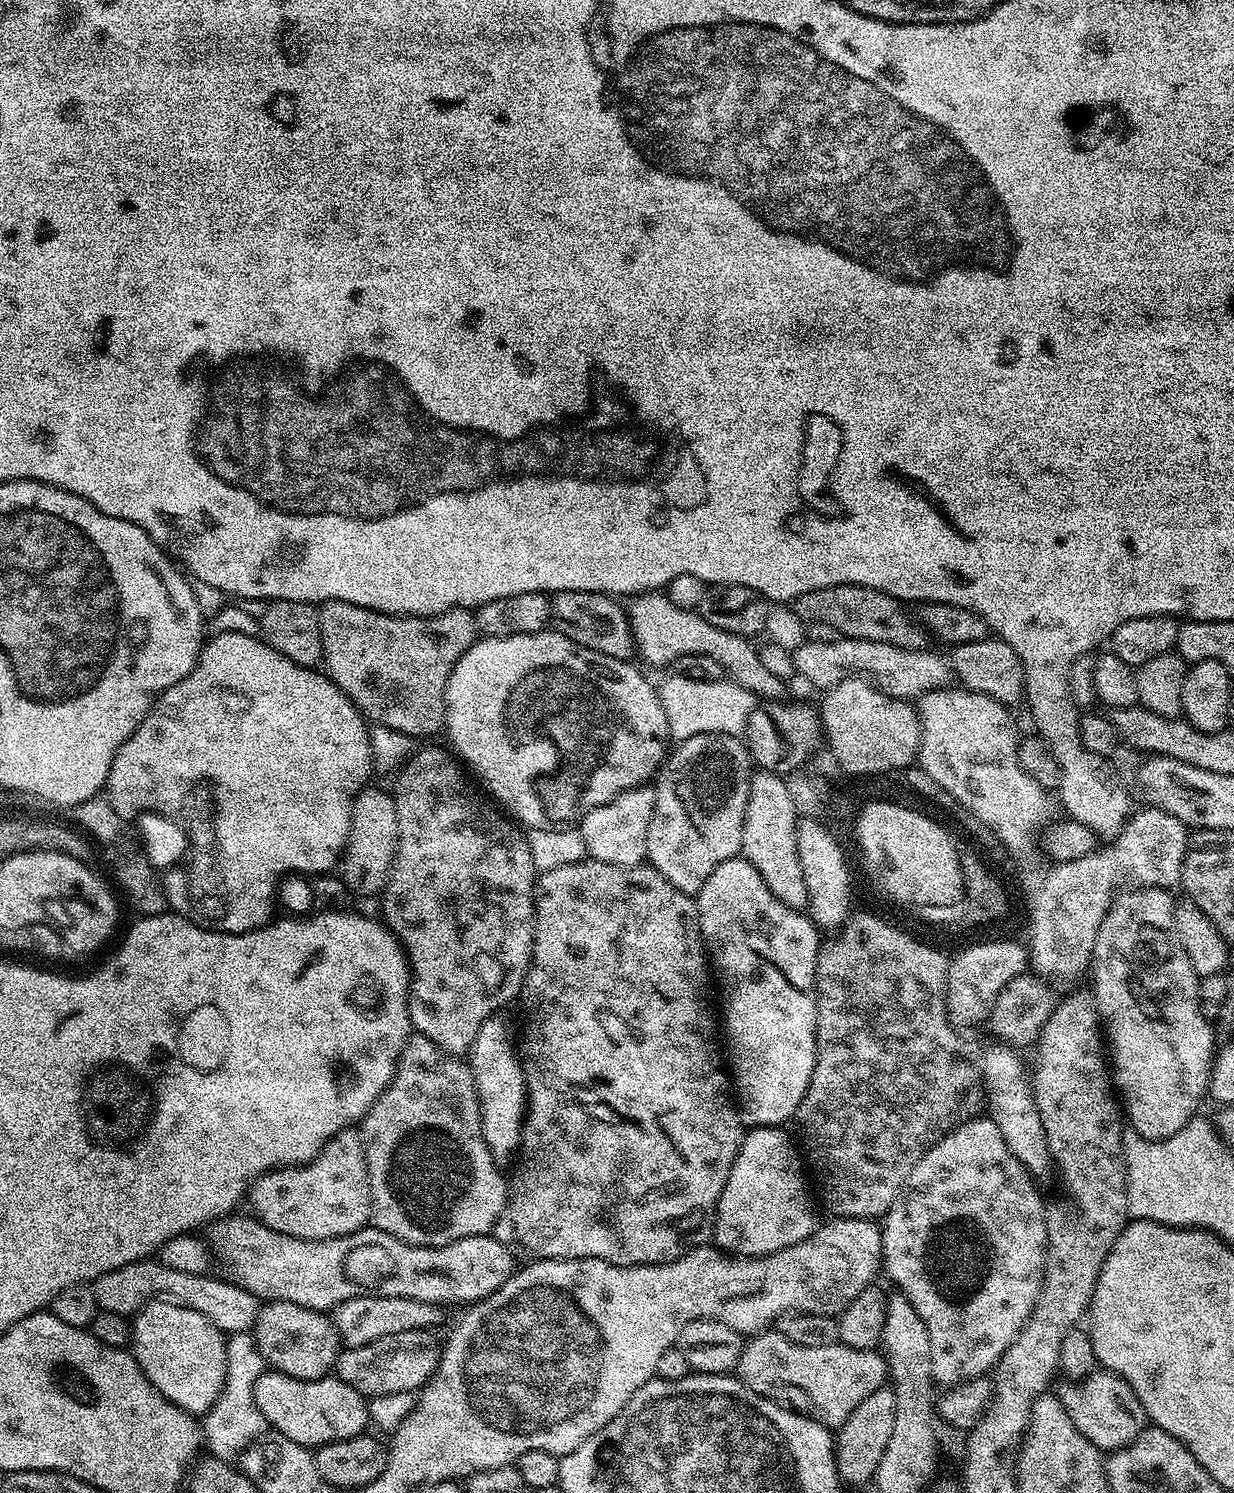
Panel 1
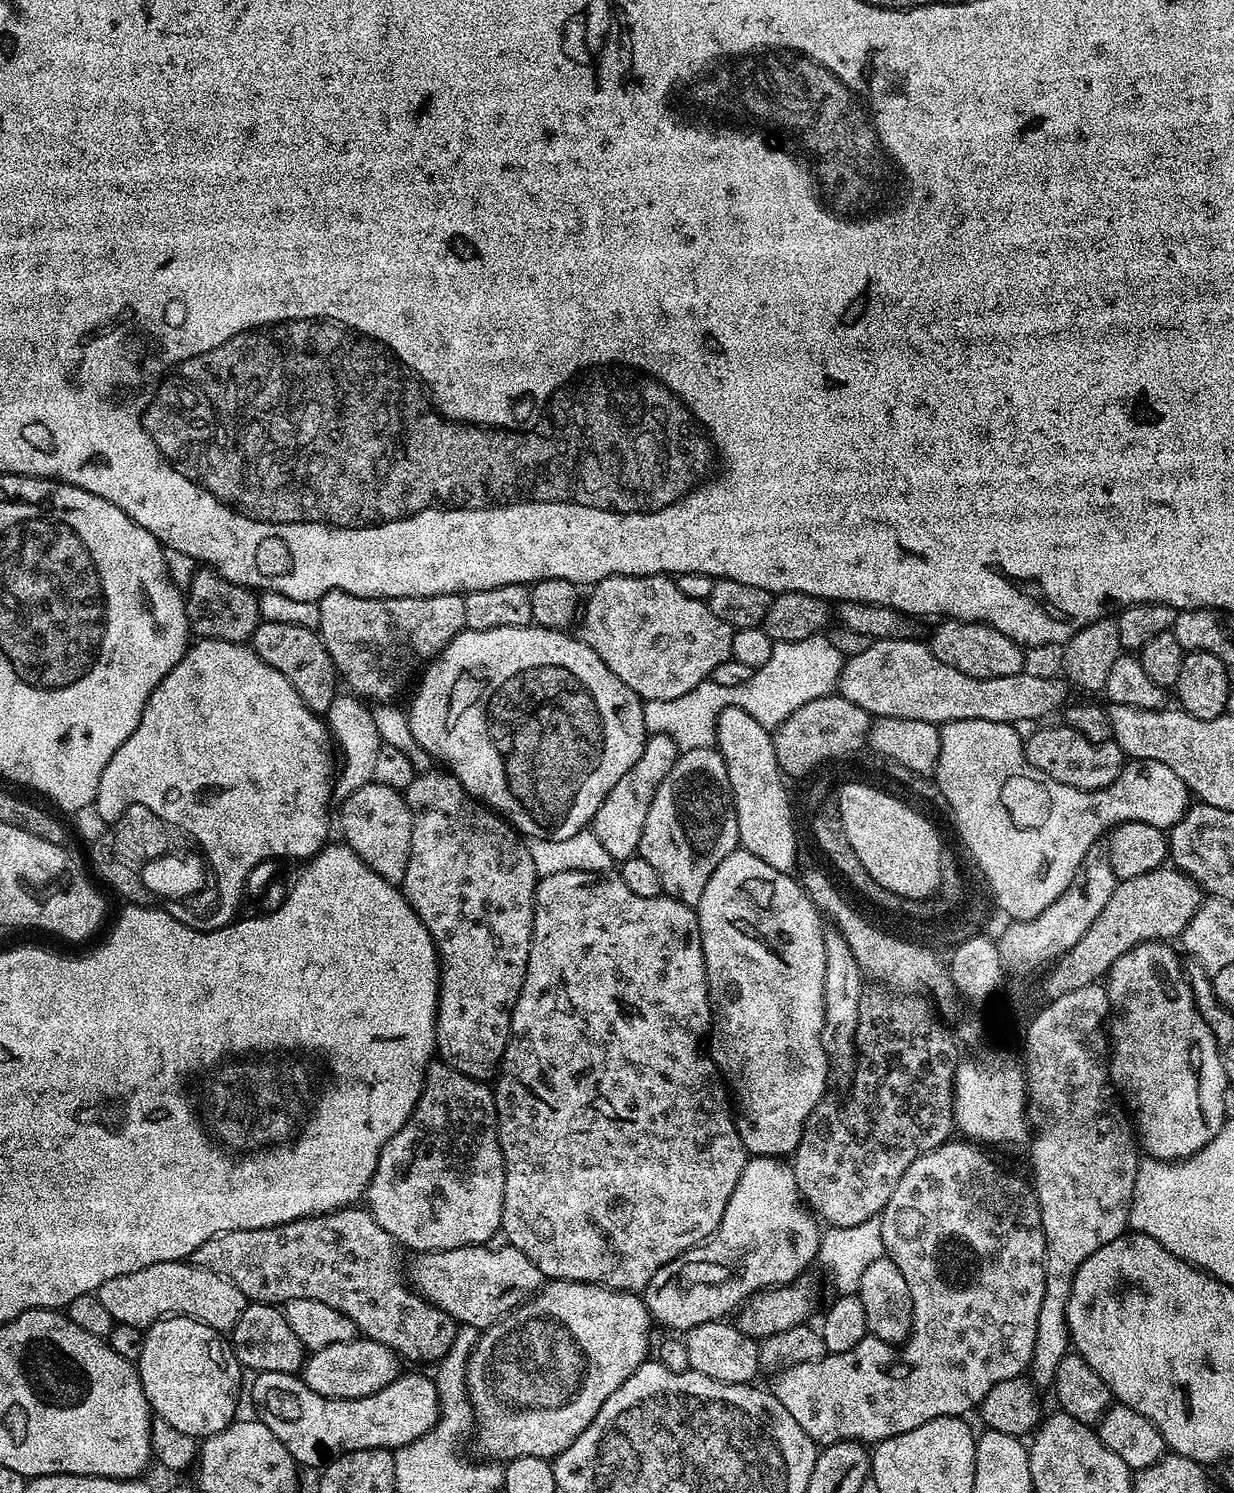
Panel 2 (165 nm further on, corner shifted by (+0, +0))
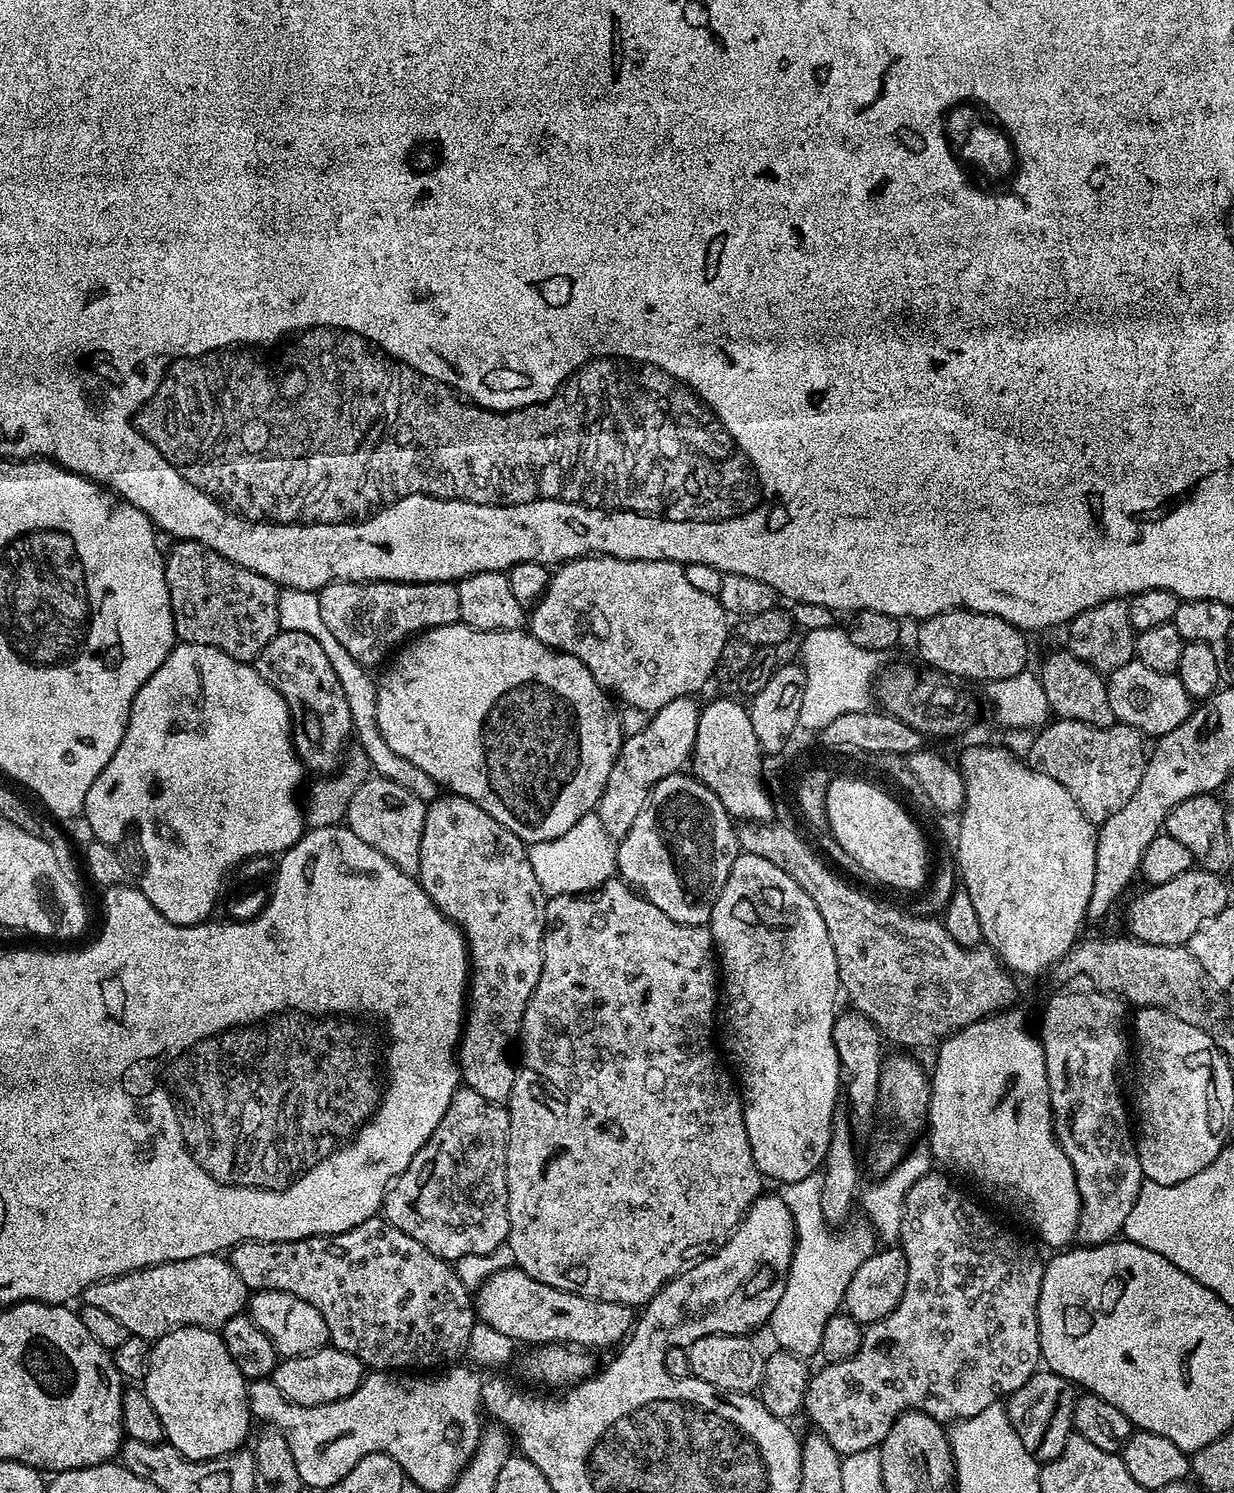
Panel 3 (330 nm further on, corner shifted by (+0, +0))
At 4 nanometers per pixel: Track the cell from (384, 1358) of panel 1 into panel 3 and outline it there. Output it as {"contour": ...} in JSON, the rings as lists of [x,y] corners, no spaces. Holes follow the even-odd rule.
{"contour":[[[331,1346],[319,1348],[316,1352],[311,1352],[309,1356],[289,1356],[281,1359],[275,1370],[272,1371],[270,1377],[274,1386],[278,1386],[278,1390],[292,1404],[300,1404],[303,1408],[310,1406],[318,1406],[326,1402],[334,1402],[346,1398],[350,1394],[354,1394],[354,1390],[358,1390],[358,1386],[364,1380],[366,1375],[365,1364],[354,1354],[343,1352]]]}

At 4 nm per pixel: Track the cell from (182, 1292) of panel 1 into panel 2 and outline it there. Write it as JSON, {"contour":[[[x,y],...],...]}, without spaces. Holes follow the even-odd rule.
{"contour":[[[183,1260],[158,1262],[154,1266],[134,1270],[134,1274],[118,1274],[118,1278],[110,1278],[102,1282],[95,1295],[102,1302],[102,1306],[106,1306],[113,1322],[118,1324],[138,1326],[147,1330],[155,1320],[163,1320],[166,1316],[189,1316],[190,1319],[202,1322],[221,1334],[231,1333],[238,1318],[242,1318],[242,1310],[250,1303],[242,1294],[242,1290],[238,1290],[238,1286],[234,1286],[234,1282],[230,1282],[225,1276],[219,1276]]]}

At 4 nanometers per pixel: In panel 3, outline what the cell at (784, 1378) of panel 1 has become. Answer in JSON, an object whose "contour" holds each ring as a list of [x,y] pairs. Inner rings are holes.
{"contour":[[[936,1170],[929,1171],[923,1176],[906,1194],[904,1203],[904,1217],[900,1226],[898,1246],[904,1252],[908,1277],[906,1278],[906,1290],[900,1299],[900,1305],[890,1315],[881,1320],[867,1325],[863,1329],[864,1337],[858,1349],[849,1360],[838,1360],[825,1363],[820,1373],[813,1375],[808,1382],[808,1389],[804,1394],[803,1411],[808,1412],[812,1419],[811,1427],[822,1433],[826,1442],[834,1446],[834,1450],[844,1456],[854,1454],[858,1450],[876,1448],[884,1443],[884,1439],[890,1434],[894,1422],[904,1412],[913,1410],[924,1412],[927,1416],[933,1416],[941,1422],[955,1422],[965,1420],[982,1410],[986,1406],[997,1403],[1001,1398],[1012,1395],[1018,1386],[1035,1374],[1041,1367],[1042,1357],[1040,1355],[1040,1331],[1038,1330],[1038,1298],[1040,1287],[1044,1277],[1045,1261],[1024,1240],[1019,1240],[1012,1232],[1007,1232],[1000,1224],[995,1224],[990,1217],[984,1216],[984,1212],[972,1200],[967,1200],[950,1181],[944,1176],[939,1176]]]}

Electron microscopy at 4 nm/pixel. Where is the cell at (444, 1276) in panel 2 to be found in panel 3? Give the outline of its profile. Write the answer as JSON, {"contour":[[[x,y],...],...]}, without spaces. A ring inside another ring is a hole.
{"contour":[[[515,1266],[498,1270],[489,1280],[485,1280],[475,1289],[474,1312],[479,1323],[494,1326],[494,1330],[506,1334],[506,1338],[514,1342],[520,1343],[521,1340],[524,1346],[567,1344],[581,1350],[597,1350],[596,1348],[608,1348],[611,1344],[619,1345],[634,1328],[634,1312],[629,1305],[590,1300],[587,1296],[563,1292],[554,1286],[546,1286],[546,1282],[530,1278],[530,1274]]]}

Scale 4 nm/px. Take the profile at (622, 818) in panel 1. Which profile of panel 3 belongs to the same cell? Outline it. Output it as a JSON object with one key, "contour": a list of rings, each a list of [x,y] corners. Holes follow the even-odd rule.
{"contour":[[[691,696],[674,698],[670,702],[666,702],[666,706],[651,713],[648,717],[648,725],[642,730],[638,730],[638,734],[625,736],[624,745],[620,747],[620,753],[614,762],[614,770],[610,770],[606,790],[602,790],[600,803],[594,809],[594,814],[602,822],[606,834],[610,834],[613,840],[619,842],[624,839],[626,834],[630,834],[630,826],[634,826],[634,818],[638,818],[638,814],[642,814],[642,810],[648,806],[648,795],[652,792],[652,787],[664,776],[681,771],[689,763],[694,738],[698,734],[698,718],[701,709],[701,705],[695,704],[696,702]]]}

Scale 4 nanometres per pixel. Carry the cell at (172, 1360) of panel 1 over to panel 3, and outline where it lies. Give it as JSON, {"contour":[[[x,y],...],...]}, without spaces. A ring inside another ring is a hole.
{"contour":[[[174,1328],[152,1344],[150,1366],[143,1378],[142,1387],[150,1406],[162,1422],[164,1440],[178,1450],[187,1460],[213,1460],[219,1456],[229,1456],[234,1451],[245,1447],[244,1439],[248,1436],[248,1384],[244,1376],[234,1366],[234,1358],[224,1345],[219,1331],[211,1328]]]}

